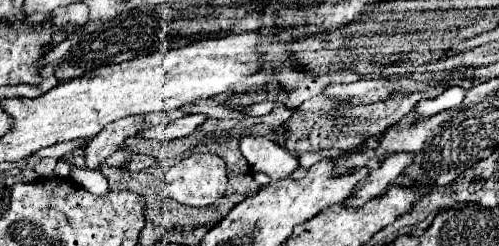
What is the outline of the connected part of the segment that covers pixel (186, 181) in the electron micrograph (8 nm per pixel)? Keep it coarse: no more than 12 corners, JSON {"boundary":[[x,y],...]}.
{"boundary":[[192,153],[165,174],[169,194],[211,206],[227,190],[225,161]]}

